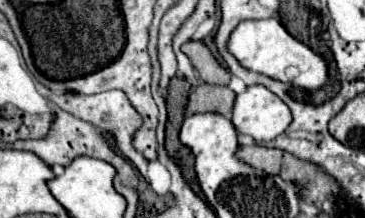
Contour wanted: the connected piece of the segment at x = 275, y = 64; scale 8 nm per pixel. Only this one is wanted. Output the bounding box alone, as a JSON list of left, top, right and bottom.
[229,17,329,91]

